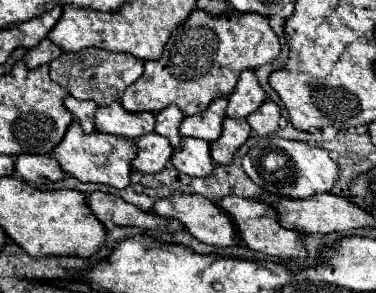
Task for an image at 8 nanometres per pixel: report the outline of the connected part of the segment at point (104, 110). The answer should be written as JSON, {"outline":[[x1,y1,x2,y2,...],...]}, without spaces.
{"outline":[[118,101,110,105,100,105,96,109,96,129,102,133,112,133,118,137,142,137,154,131,154,113,130,113,122,109]]}

